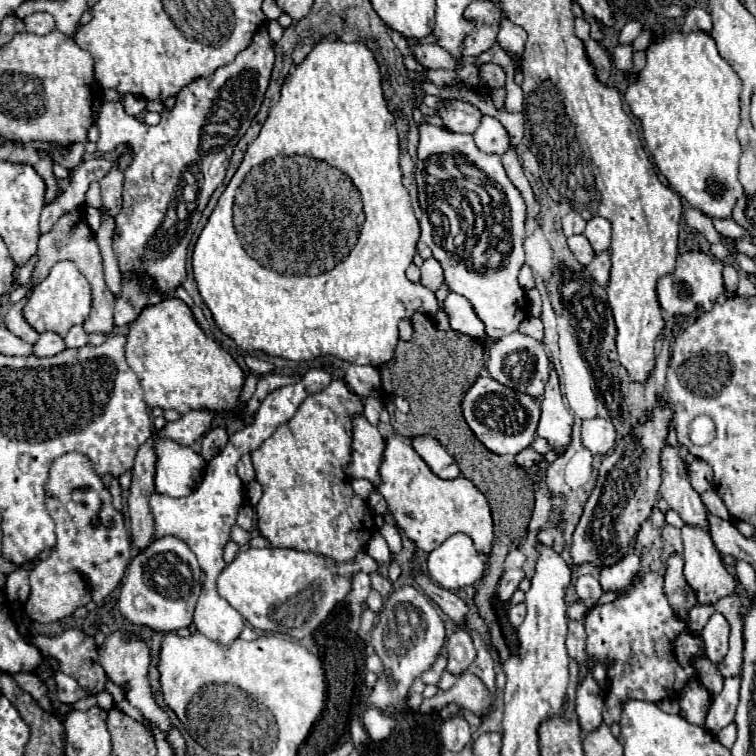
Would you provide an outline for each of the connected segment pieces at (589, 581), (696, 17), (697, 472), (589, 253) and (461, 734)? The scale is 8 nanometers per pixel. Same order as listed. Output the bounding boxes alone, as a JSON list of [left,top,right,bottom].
[[574,576,602,608],[681,8,712,34],[688,460,712,494],[568,234,594,266],[440,716,470,753]]

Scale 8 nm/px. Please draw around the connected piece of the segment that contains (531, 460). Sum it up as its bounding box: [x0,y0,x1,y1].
[514,448,542,468]

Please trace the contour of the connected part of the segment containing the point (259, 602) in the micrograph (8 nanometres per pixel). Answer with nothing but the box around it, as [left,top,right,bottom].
[218,548,378,640]

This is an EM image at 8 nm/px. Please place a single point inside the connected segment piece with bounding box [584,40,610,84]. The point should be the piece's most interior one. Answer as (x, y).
(596, 54)

